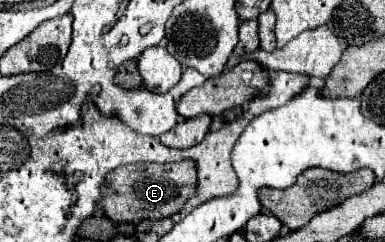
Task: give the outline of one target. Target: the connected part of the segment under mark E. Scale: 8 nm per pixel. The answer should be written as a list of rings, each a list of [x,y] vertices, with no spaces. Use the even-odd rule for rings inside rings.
[[[195,161],[179,163],[133,163],[119,167],[109,175],[109,183],[103,191],[103,201],[99,207],[105,209],[105,215],[113,221],[133,221],[143,219],[163,219],[179,213],[189,197],[197,191],[197,167]]]

